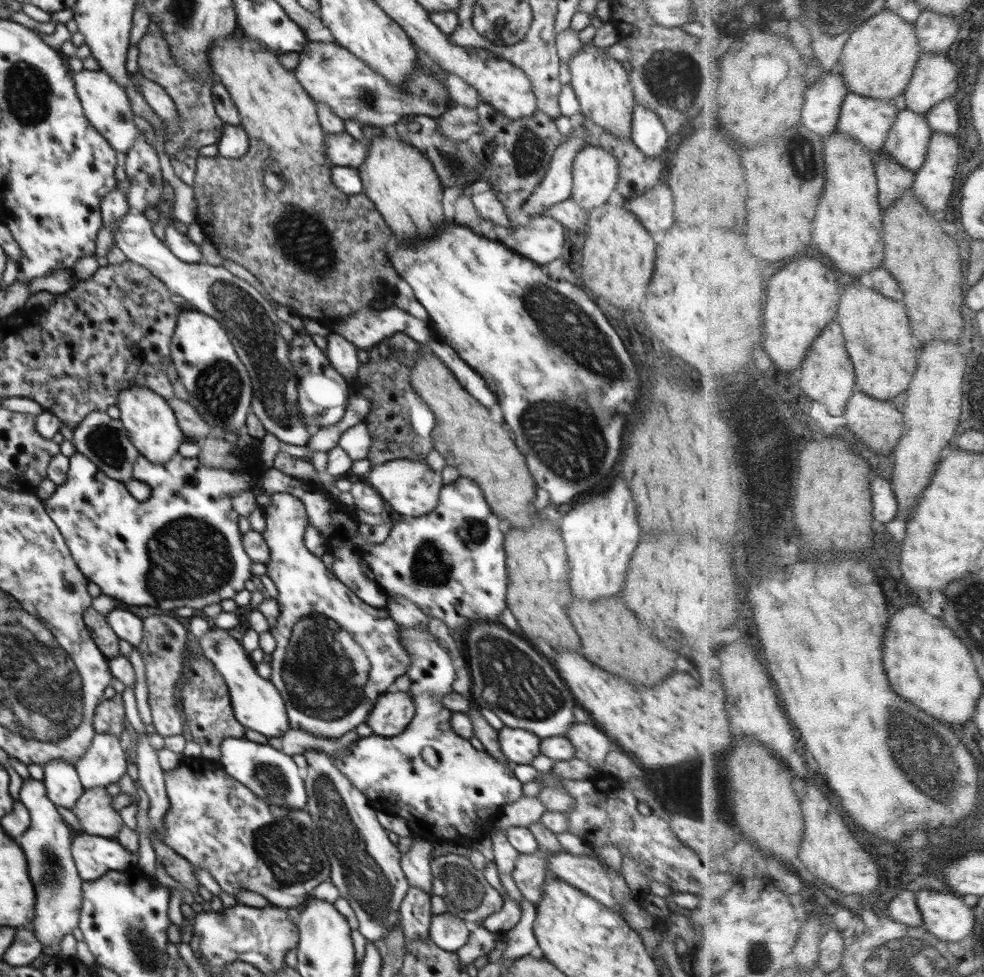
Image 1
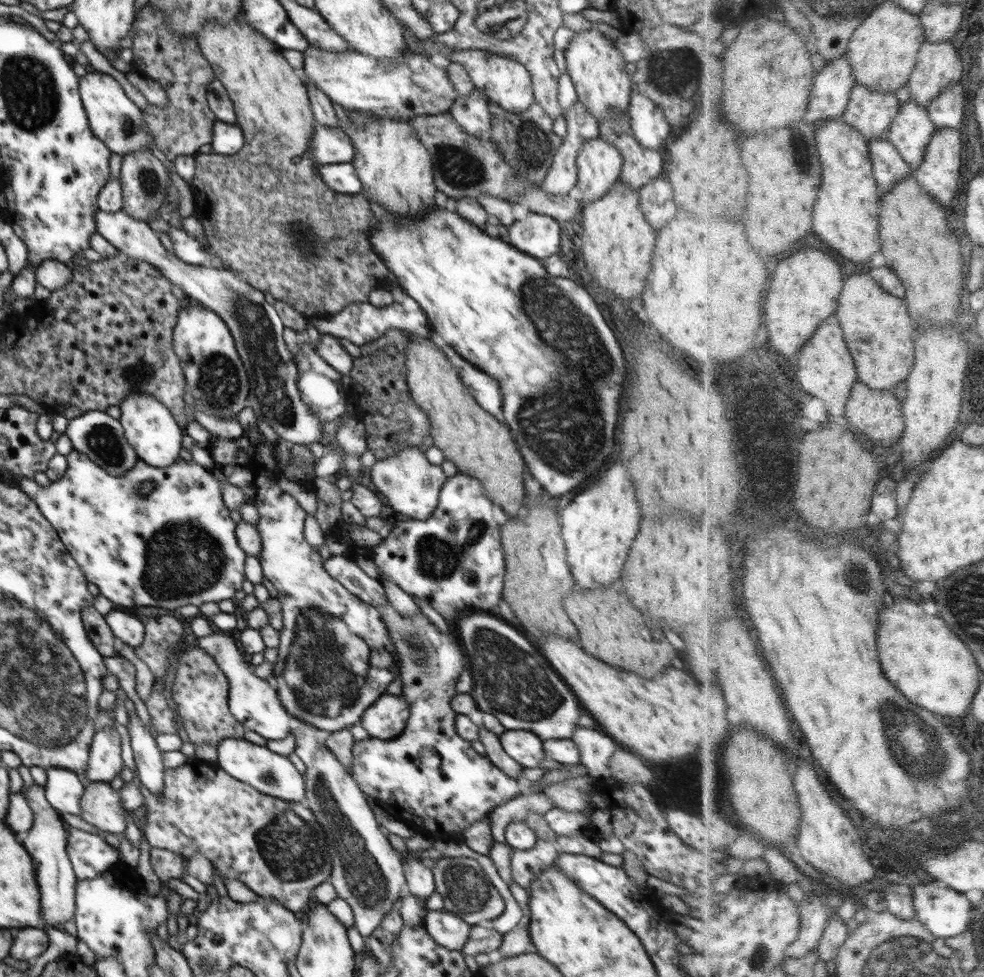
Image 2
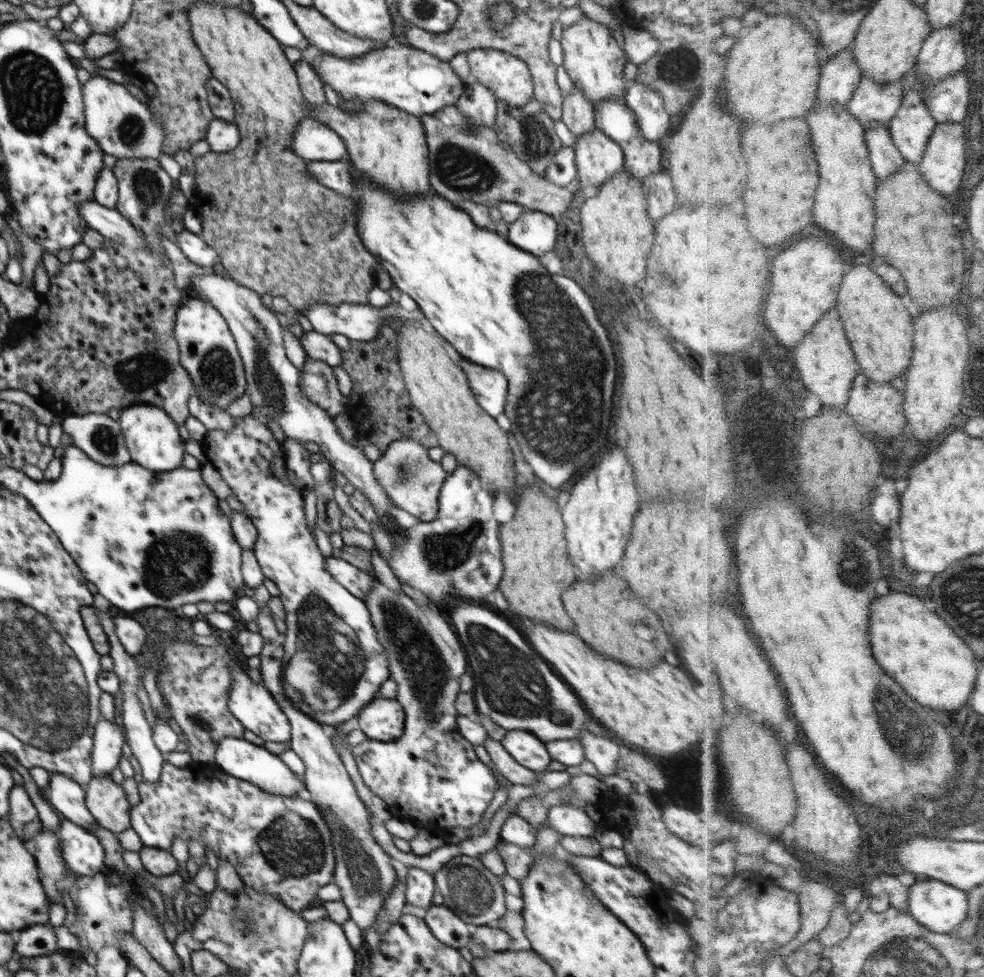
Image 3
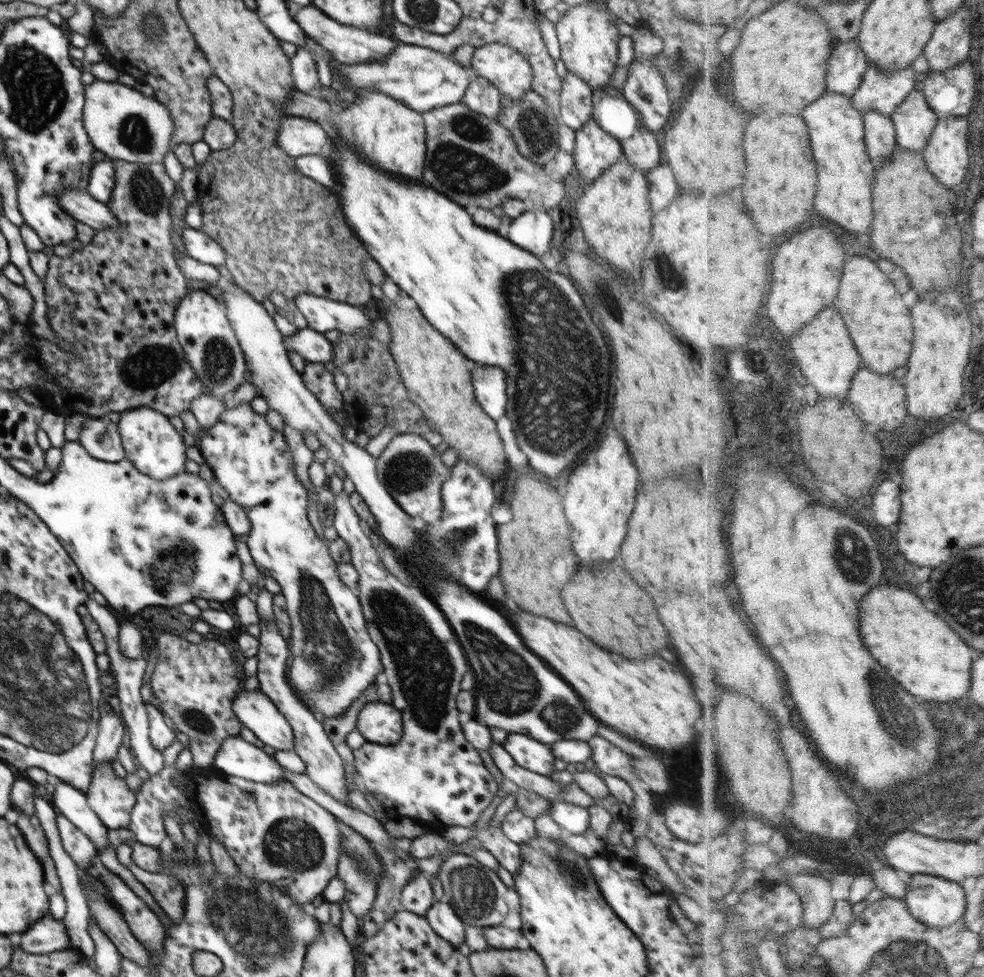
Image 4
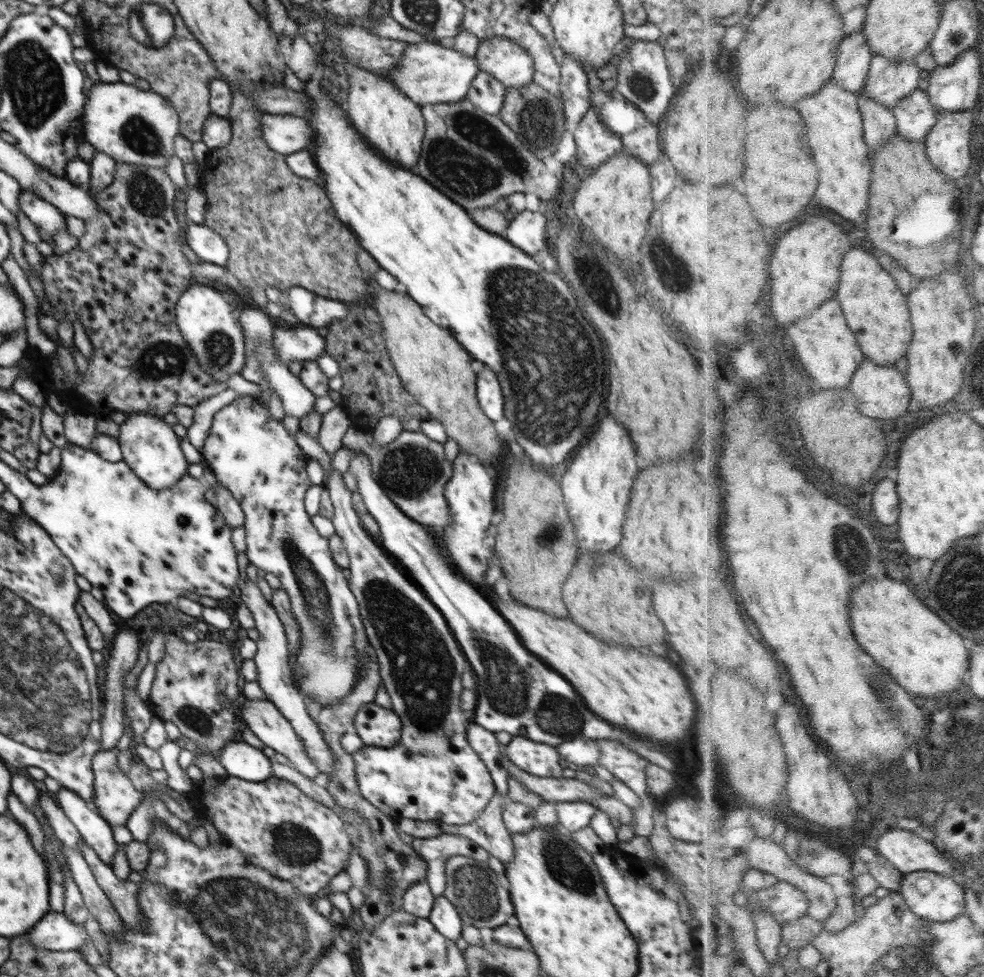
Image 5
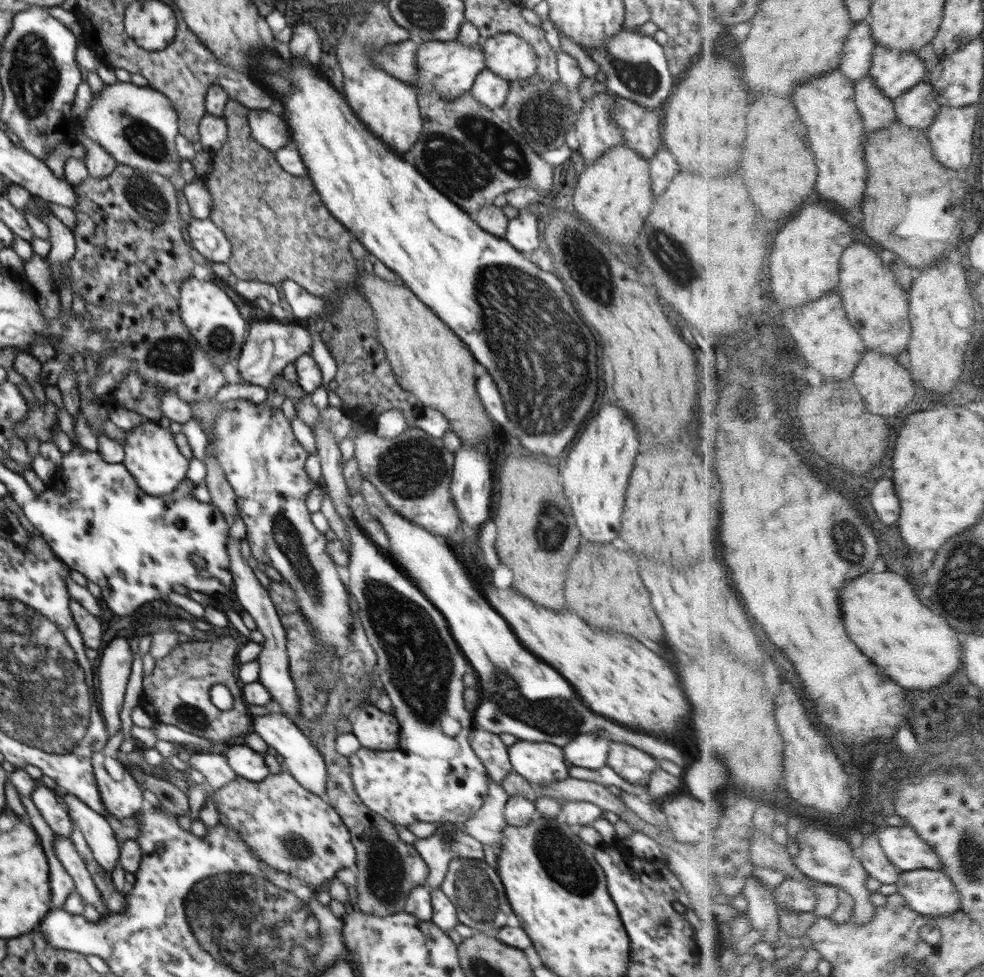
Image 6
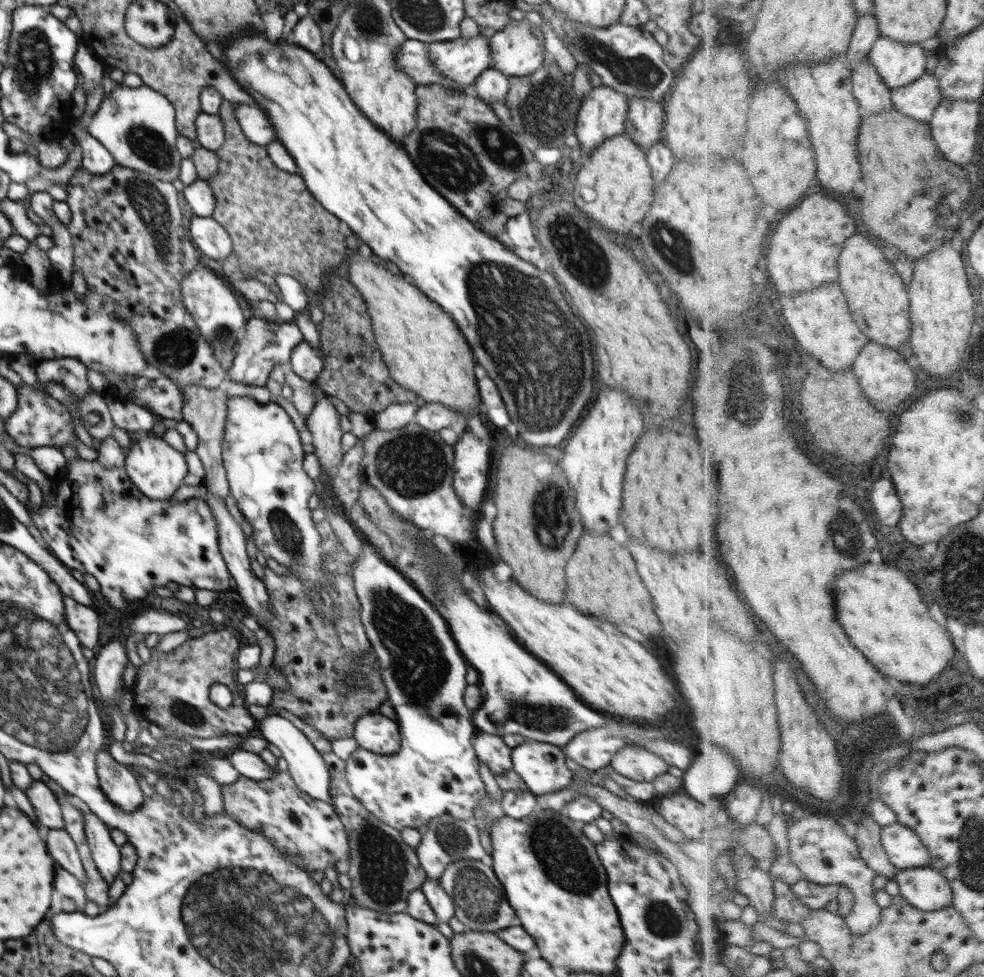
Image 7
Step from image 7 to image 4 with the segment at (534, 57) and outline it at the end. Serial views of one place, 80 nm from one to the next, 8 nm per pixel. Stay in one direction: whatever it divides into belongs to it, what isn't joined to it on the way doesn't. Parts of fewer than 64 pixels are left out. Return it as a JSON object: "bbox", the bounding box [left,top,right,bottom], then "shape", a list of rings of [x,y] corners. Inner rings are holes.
{"bbox":[470,42,533,101],"shape":[[[491,42],[473,54],[470,69],[476,77],[490,81],[502,98],[518,101],[532,90],[533,73],[526,57],[510,46]]]}

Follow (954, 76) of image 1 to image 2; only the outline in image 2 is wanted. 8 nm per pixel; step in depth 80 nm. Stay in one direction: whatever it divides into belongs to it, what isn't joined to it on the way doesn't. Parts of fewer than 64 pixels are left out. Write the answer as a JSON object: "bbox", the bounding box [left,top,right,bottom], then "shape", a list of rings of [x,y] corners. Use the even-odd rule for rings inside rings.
{"bbox":[910,39,964,109],"shape":[[[958,39],[943,40],[938,44],[927,40],[921,48],[916,71],[910,80],[910,92],[911,99],[926,109],[944,90],[964,80],[964,62],[960,50],[953,44],[956,41]]]}

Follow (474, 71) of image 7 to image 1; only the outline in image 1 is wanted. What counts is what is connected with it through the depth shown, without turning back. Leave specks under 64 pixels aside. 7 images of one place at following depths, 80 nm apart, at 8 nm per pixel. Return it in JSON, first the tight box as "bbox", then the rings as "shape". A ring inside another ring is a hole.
{"bbox":[295,41,453,129],"shape":[[[308,41],[304,50],[299,53],[300,64],[295,69],[295,76],[304,91],[314,103],[323,103],[341,119],[354,120],[363,125],[373,125],[388,129],[406,115],[442,116],[453,105],[447,84],[441,84],[430,76],[426,70],[416,64],[414,77],[410,85],[394,87],[386,78],[378,75],[337,43]]]}

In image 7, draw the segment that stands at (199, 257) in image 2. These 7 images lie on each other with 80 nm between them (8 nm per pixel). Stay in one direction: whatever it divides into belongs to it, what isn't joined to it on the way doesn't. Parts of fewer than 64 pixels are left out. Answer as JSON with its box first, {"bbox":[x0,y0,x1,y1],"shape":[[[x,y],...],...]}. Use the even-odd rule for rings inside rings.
{"bbox":[186,216,233,261],"shape":[[[191,216],[186,230],[200,255],[223,261],[233,252],[229,234],[212,216]]]}

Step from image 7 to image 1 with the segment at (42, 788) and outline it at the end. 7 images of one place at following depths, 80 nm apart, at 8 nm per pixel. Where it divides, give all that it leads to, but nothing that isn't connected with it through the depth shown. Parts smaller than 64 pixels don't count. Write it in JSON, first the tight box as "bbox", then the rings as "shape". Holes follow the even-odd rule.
{"bbox":[71,832,138,881],"shape":[[[77,832],[71,849],[83,881],[98,880],[108,871],[122,871],[138,862],[138,853],[122,846],[115,838]]]}

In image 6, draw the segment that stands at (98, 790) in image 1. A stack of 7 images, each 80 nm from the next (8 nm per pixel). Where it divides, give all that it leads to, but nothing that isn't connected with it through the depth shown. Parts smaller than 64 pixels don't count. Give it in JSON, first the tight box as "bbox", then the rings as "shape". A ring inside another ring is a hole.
{"bbox":[91,728,144,822],"shape":[[[119,728],[119,731],[112,738],[108,737],[106,746],[102,750],[94,751],[91,760],[93,773],[104,808],[107,810],[107,814],[110,814],[121,822],[136,815],[136,812],[142,806],[142,802],[144,802],[142,797],[143,789],[138,787],[128,767],[122,764],[116,755],[123,741],[124,735],[122,735],[121,728]]]}

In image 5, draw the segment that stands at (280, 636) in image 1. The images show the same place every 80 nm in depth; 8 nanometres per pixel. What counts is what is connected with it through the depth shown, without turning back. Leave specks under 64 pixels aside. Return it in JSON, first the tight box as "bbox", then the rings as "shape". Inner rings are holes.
{"bbox":[202,395,373,707],"shape":[[[250,395],[239,396],[235,398],[230,404],[227,404],[222,410],[219,410],[213,418],[212,426],[210,427],[208,436],[206,437],[204,446],[202,447],[202,457],[205,459],[212,472],[217,477],[217,482],[220,482],[231,493],[232,496],[238,500],[245,514],[245,542],[246,542],[246,556],[250,560],[250,563],[265,573],[272,573],[276,575],[282,583],[282,589],[289,595],[290,605],[292,605],[292,613],[296,617],[299,627],[300,646],[297,650],[297,655],[293,657],[293,668],[295,674],[296,683],[298,688],[302,691],[304,696],[310,696],[315,698],[323,707],[337,704],[339,700],[344,697],[348,697],[354,687],[356,687],[356,674],[357,664],[359,660],[365,660],[367,654],[373,650],[373,646],[366,636],[365,627],[363,626],[359,614],[359,608],[354,593],[350,591],[348,581],[342,574],[342,569],[337,566],[332,558],[332,554],[329,550],[329,540],[322,537],[310,520],[310,515],[305,509],[305,494],[308,487],[312,485],[306,472],[307,459],[306,454],[297,445],[294,436],[290,436],[289,432],[282,422],[272,419],[268,412],[268,407],[260,405],[257,398]]]}

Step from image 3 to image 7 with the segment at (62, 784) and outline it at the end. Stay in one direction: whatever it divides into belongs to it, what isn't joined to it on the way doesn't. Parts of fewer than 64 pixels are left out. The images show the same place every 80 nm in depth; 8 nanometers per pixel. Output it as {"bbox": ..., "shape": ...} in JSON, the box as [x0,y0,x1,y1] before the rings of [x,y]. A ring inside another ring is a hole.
{"bbox":[69,796,122,885],"shape":[[[71,796],[69,801],[77,806],[84,817],[84,830],[95,865],[102,878],[111,885],[122,874],[121,852],[113,841],[110,829],[78,797]]]}

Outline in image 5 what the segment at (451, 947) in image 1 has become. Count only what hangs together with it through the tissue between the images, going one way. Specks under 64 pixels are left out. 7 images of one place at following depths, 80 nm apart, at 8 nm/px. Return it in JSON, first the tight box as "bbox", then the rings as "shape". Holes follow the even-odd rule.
{"bbox":[427,896,464,940],"shape":[[[436,896],[427,919],[434,928],[450,940],[458,940],[464,927],[456,907],[444,896]]]}

